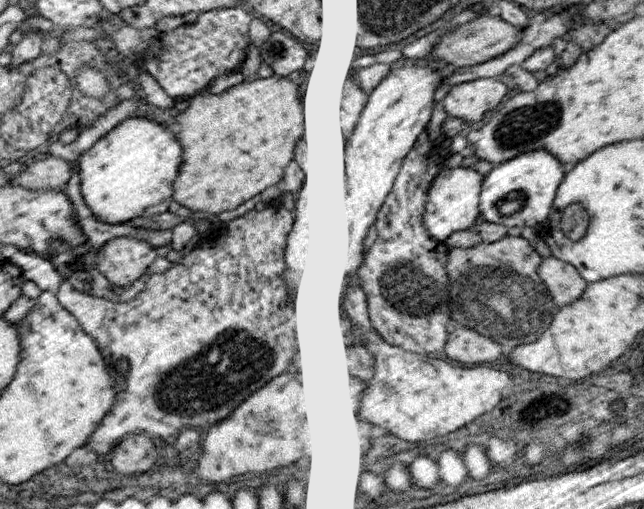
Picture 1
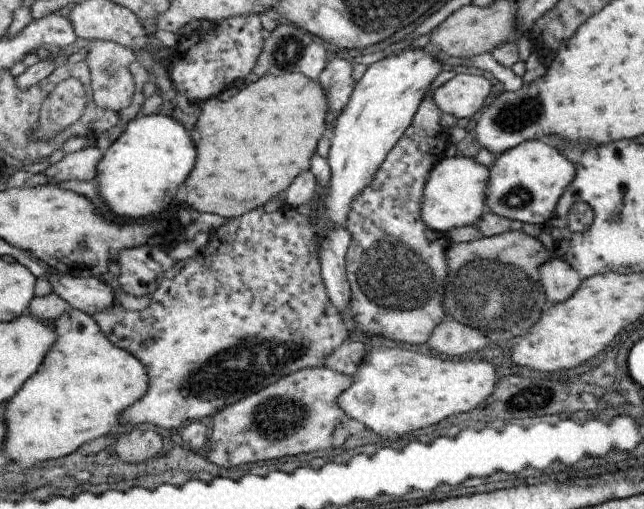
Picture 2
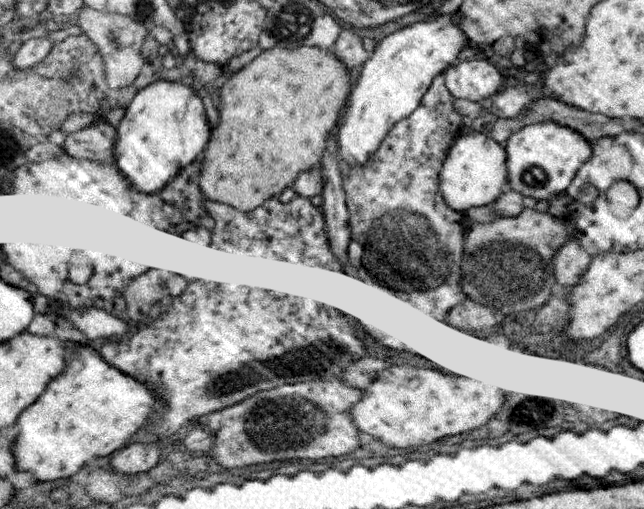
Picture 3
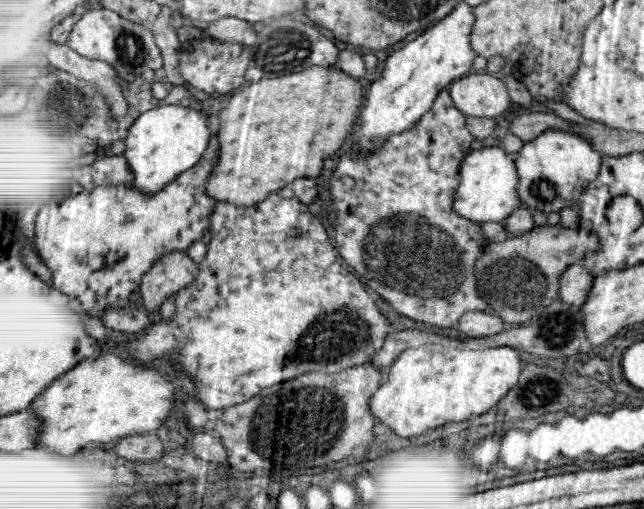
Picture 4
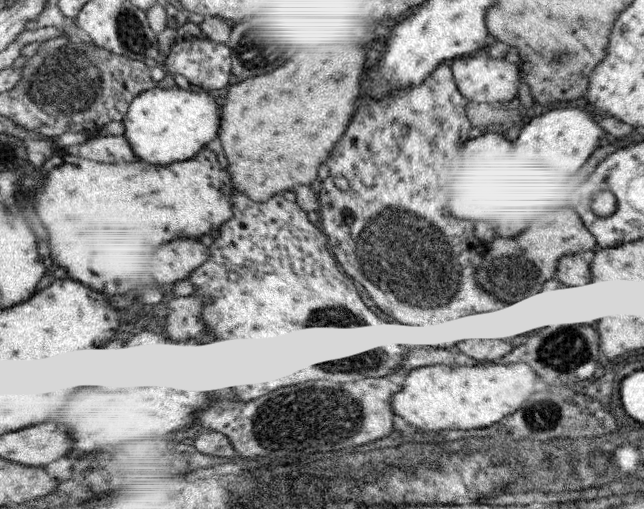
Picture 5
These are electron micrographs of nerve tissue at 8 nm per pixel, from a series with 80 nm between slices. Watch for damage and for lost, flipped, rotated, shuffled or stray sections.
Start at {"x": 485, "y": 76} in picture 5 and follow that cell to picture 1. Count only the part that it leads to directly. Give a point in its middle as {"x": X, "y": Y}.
{"x": 474, "y": 100}

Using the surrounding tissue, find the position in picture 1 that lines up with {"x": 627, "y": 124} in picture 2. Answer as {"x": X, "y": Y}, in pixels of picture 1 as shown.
{"x": 636, "y": 129}

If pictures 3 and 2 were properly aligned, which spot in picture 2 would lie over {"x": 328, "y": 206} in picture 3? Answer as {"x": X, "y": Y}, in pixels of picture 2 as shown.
{"x": 325, "y": 218}

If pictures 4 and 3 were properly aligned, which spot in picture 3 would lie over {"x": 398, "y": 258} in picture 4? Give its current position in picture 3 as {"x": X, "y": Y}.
{"x": 396, "y": 250}

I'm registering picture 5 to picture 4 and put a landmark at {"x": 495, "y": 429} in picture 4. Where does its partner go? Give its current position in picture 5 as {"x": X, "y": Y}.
{"x": 500, "y": 442}

